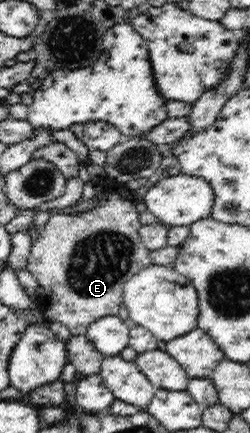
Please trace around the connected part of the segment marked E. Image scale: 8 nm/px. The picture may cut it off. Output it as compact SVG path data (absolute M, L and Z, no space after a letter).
M107 174L97 183L102 190L94 196L93 207L82 212L53 213L50 216L38 238L33 240L26 266L44 290L39 302L46 321L58 320L72 335L85 335L95 320L118 315L118 306L123 302L124 283L152 264L150 250L138 238L142 223L133 192L125 184L117 184Z

